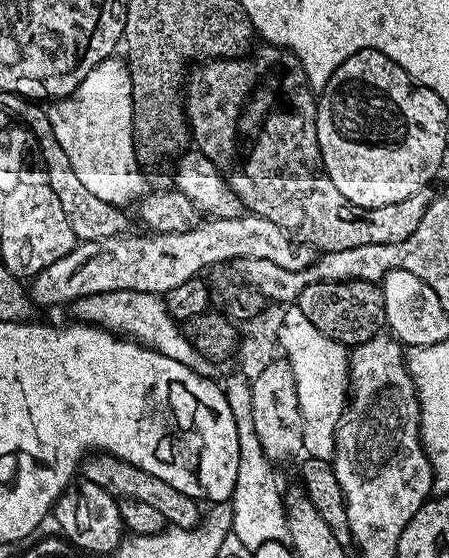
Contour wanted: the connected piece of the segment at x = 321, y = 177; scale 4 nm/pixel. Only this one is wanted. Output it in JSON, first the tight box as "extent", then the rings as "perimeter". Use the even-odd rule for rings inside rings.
{"extent":[185,44,432,253],"perimeter":[[[271,44],[263,47],[254,49],[255,56],[247,54],[233,60],[208,61],[190,73],[185,84],[185,111],[194,147],[217,166],[250,215],[269,218],[269,222],[281,225],[291,239],[309,244],[320,253],[405,242],[405,238],[421,226],[421,218],[432,197],[421,191],[401,202],[389,202],[389,206],[376,208],[349,202],[323,171],[323,155],[317,142],[317,98],[307,82],[305,66],[290,49]]]}

